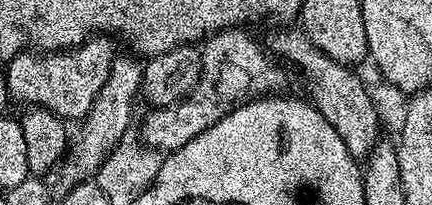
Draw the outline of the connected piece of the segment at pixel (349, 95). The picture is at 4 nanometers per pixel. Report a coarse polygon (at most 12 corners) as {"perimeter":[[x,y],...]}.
{"perimeter":[[303,30],[276,31],[269,52],[308,78],[312,106],[363,161],[377,142],[376,103],[351,66]]}

